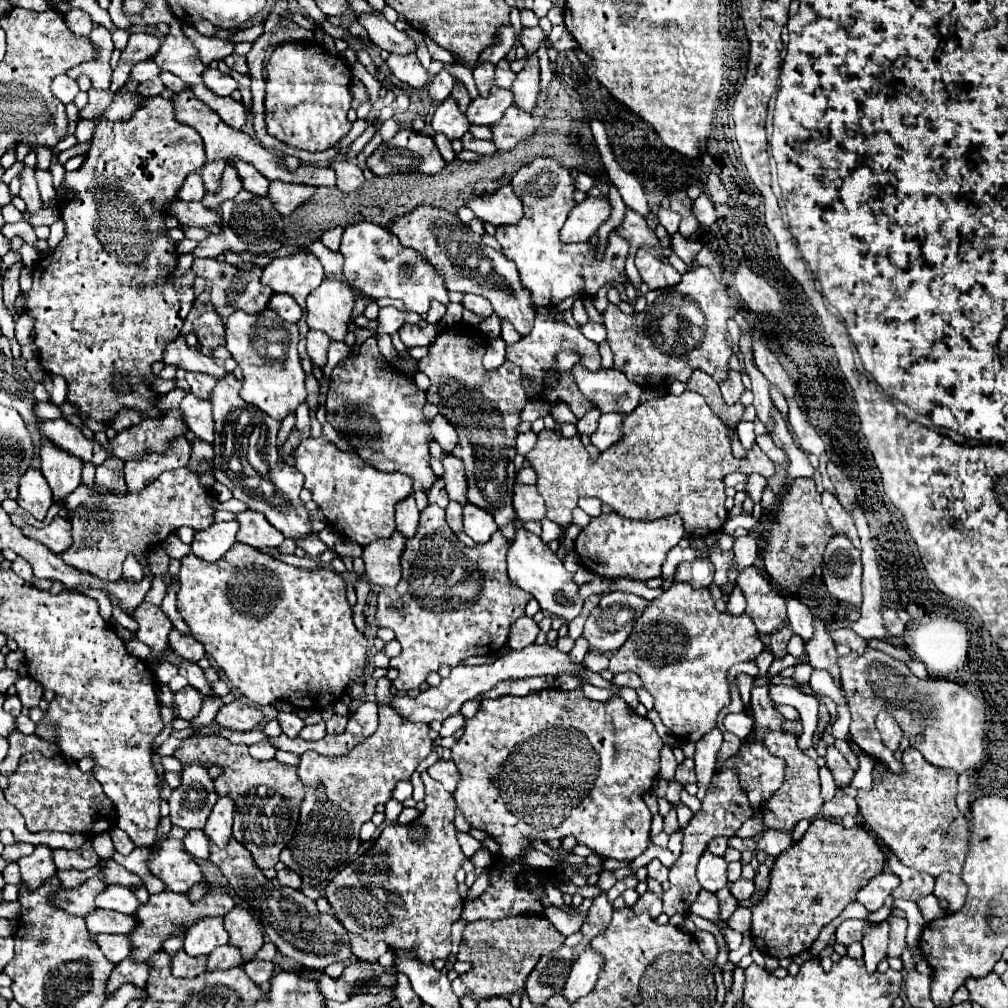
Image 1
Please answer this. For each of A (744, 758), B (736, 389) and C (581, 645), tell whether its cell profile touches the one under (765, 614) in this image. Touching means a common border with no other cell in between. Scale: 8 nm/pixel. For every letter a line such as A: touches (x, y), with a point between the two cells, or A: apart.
A: apart
B: apart
C: apart

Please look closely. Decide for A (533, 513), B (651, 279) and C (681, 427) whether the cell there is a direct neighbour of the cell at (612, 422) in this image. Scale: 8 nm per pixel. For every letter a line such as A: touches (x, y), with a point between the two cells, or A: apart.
A: apart
B: apart
C: touches (620, 438)

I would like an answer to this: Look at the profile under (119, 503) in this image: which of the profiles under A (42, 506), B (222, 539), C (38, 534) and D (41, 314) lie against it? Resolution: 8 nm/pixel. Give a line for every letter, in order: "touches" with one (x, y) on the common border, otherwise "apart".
A: apart
B: touches (205, 528)
C: touches (72, 538)
D: apart

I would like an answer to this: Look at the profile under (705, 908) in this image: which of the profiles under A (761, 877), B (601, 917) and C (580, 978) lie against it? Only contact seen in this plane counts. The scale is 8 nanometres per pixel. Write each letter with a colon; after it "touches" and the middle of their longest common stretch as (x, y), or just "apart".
A: apart
B: apart
C: apart

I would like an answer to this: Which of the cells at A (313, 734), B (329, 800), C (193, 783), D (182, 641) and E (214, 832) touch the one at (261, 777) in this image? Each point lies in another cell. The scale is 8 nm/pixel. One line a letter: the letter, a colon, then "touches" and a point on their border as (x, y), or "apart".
A: apart
B: touches (298, 812)
C: touches (197, 762)
D: apart
E: touches (233, 811)

